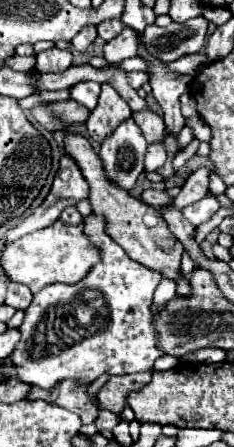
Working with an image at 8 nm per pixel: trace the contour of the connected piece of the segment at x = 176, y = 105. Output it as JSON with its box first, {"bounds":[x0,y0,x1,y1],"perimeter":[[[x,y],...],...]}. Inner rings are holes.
{"bounds":[138,48,192,138],"perimeter":[[[138,48],[138,54],[152,64],[152,68],[148,70],[148,74],[152,74],[152,78],[150,78],[152,94],[164,110],[164,122],[166,122],[168,134],[178,138],[180,130],[186,124],[186,118],[180,114],[180,96],[190,89],[192,76],[174,74],[174,72],[164,70],[162,62],[158,62],[156,58],[150,58],[148,54],[144,54],[142,48]]]}

